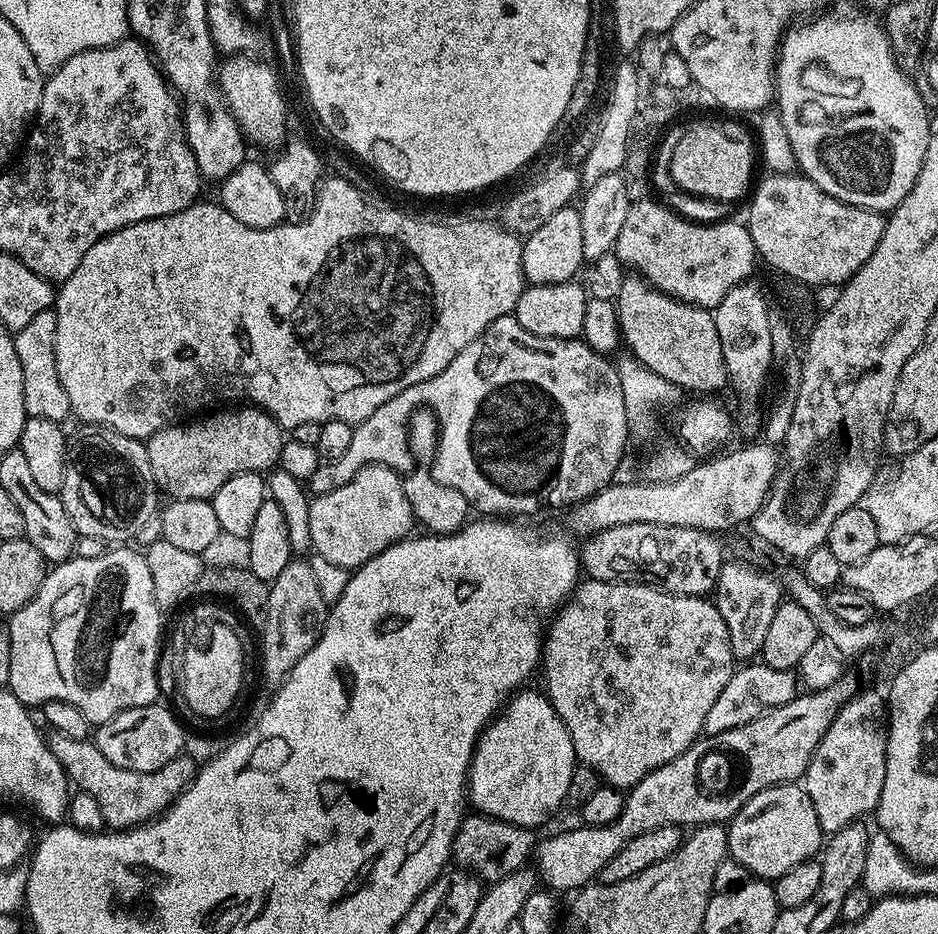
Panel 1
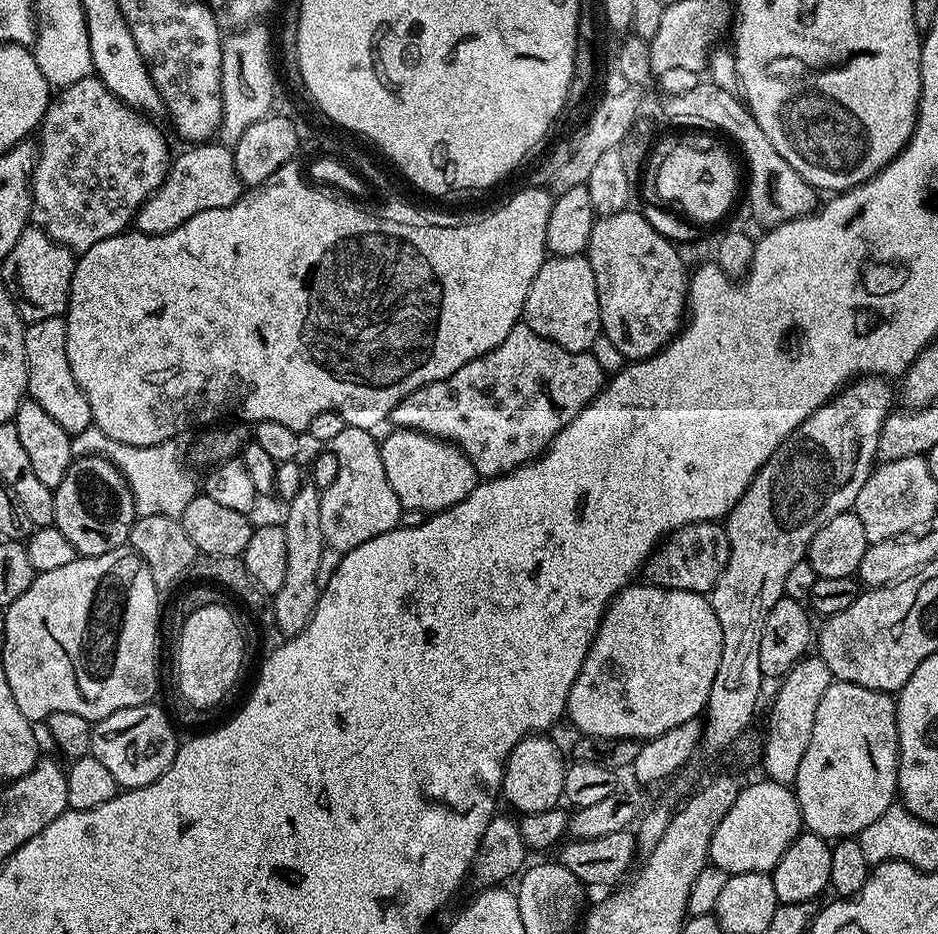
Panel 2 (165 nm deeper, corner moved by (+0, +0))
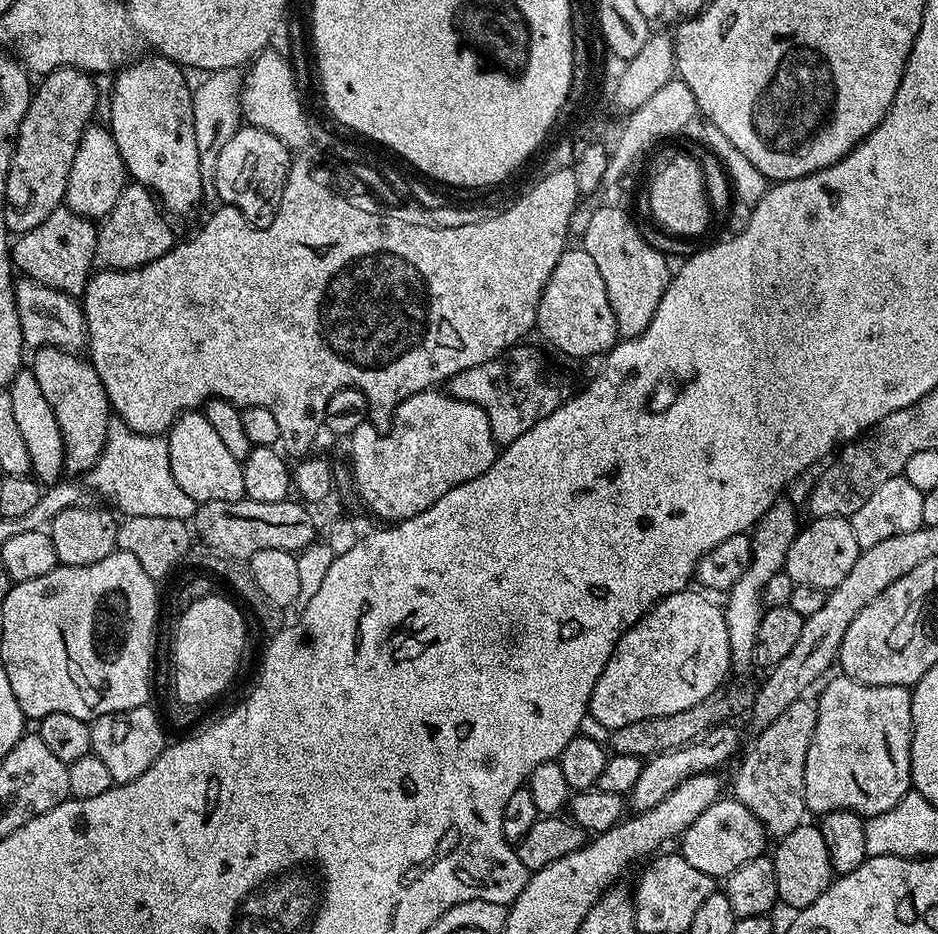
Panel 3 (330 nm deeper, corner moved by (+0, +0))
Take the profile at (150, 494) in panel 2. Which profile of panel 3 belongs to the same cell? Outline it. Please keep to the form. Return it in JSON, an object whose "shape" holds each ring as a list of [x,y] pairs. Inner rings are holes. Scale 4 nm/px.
{"shape":[[[117,416],[108,420],[106,446],[95,466],[83,475],[82,482],[86,488],[114,500],[124,516],[178,518],[188,522],[196,515],[196,500],[183,493],[170,469],[167,439],[131,432]]]}

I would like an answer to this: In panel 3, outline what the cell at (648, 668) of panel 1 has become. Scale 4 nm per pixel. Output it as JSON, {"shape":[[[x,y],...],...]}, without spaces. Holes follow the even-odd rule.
{"shape":[[[692,591],[672,592],[659,600],[629,632],[620,637],[588,703],[589,713],[598,718],[602,726],[611,730],[618,726],[627,726],[630,722],[642,722],[642,718],[678,714],[678,710],[686,710],[689,706],[702,702],[702,698],[714,694],[714,690],[718,690],[729,679],[728,672],[733,671],[733,666],[724,609],[719,603],[707,600],[712,598],[703,591]]]}

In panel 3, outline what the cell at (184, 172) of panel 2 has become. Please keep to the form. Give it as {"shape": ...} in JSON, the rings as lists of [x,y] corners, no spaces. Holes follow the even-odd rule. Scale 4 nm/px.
{"shape":[[[135,182],[125,183],[118,202],[114,202],[110,214],[103,217],[96,233],[95,267],[100,270],[130,270],[162,258],[162,254],[169,252],[178,240],[167,219],[169,217],[147,188]]]}

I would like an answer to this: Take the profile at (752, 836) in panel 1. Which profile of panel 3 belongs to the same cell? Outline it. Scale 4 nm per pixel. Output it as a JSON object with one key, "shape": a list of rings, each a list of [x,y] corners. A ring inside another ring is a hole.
{"shape":[[[721,798],[705,810],[694,826],[690,826],[684,835],[679,837],[679,855],[690,862],[702,874],[710,874],[717,878],[727,878],[731,872],[738,870],[746,862],[765,855],[764,843],[769,843],[770,837],[765,832],[762,822],[742,806],[735,798]]]}

